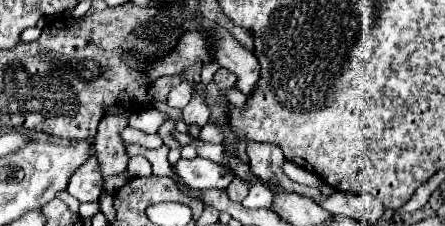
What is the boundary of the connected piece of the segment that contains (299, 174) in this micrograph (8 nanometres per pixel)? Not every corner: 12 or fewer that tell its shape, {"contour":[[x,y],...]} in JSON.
{"contour":[[286,161],[283,172],[292,181],[318,189],[321,180],[315,174]]}

